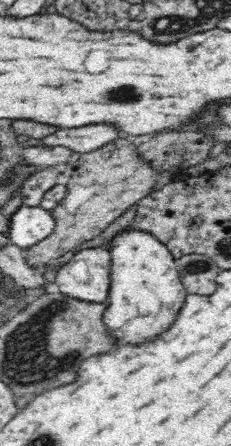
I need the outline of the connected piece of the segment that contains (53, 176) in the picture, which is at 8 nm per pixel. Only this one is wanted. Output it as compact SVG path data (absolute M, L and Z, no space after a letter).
M62 167L42 168L30 175L20 188L22 204L27 208L41 207L42 199L59 180Z

